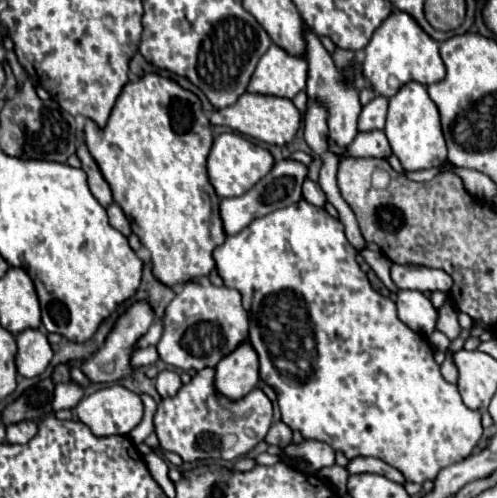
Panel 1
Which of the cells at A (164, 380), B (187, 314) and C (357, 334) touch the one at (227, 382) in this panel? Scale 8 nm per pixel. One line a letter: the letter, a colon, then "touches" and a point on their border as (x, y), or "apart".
A: apart
B: touches (230, 352)
C: touches (258, 359)

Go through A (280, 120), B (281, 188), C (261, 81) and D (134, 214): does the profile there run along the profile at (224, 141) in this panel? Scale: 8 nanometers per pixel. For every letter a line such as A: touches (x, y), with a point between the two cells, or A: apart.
A: touches (242, 134)
B: touches (252, 186)
C: apart
D: touches (207, 170)

